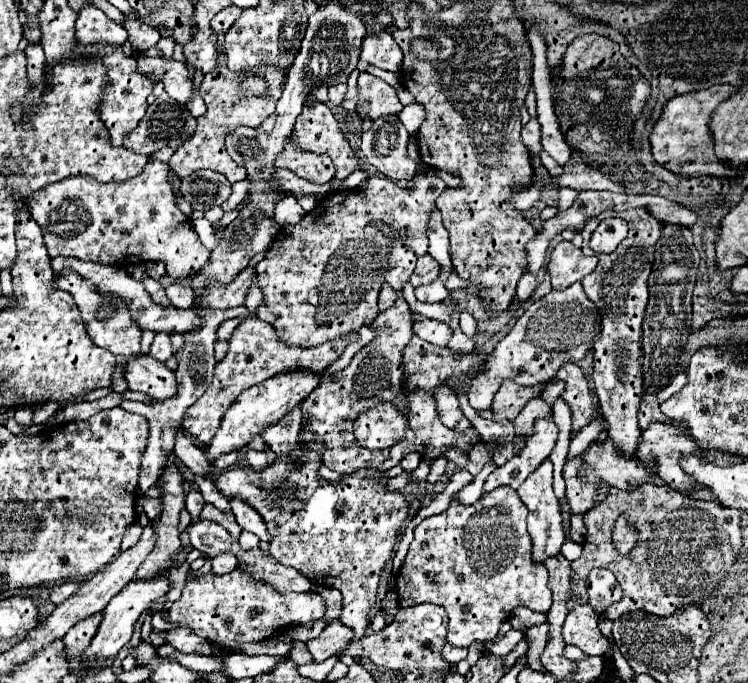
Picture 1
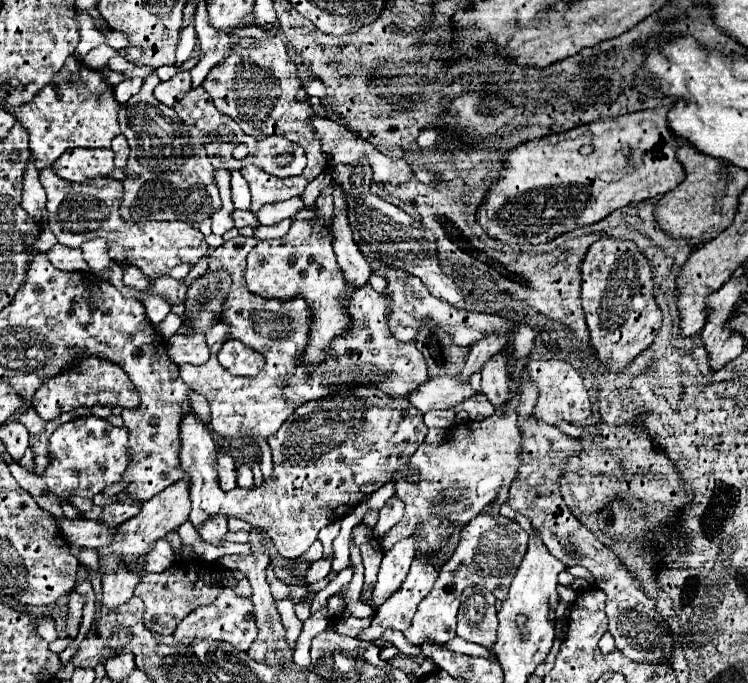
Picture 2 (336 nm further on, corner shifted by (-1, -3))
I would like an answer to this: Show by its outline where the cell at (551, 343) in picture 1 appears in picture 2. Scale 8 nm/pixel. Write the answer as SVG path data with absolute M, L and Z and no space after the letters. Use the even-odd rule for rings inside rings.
M436 376L426 380L426 384L420 384L420 388L410 392L406 400L426 414L428 410L452 408L474 394L476 392L470 388L470 384L462 384L458 376Z

